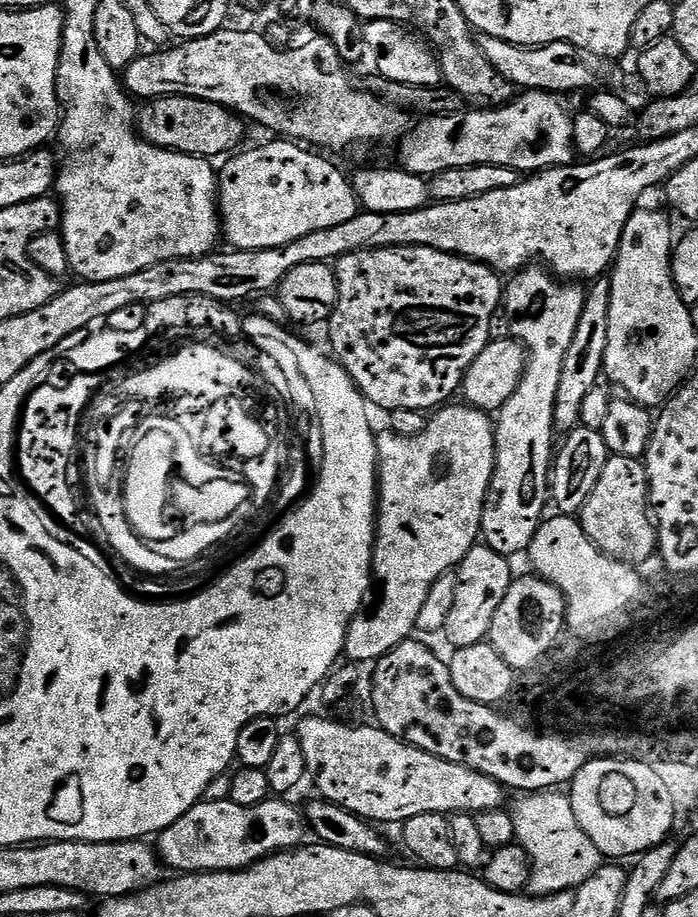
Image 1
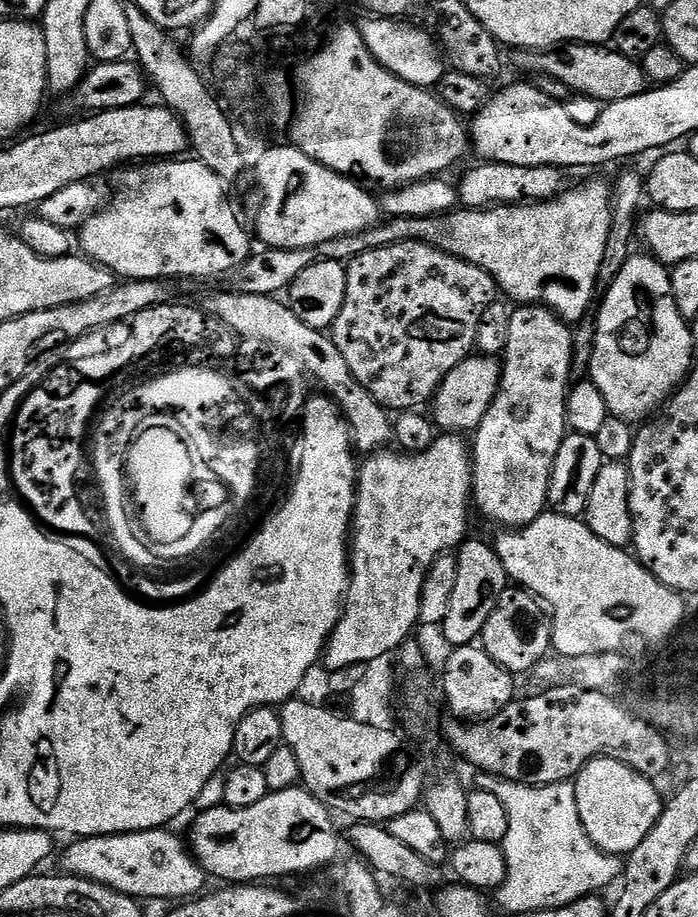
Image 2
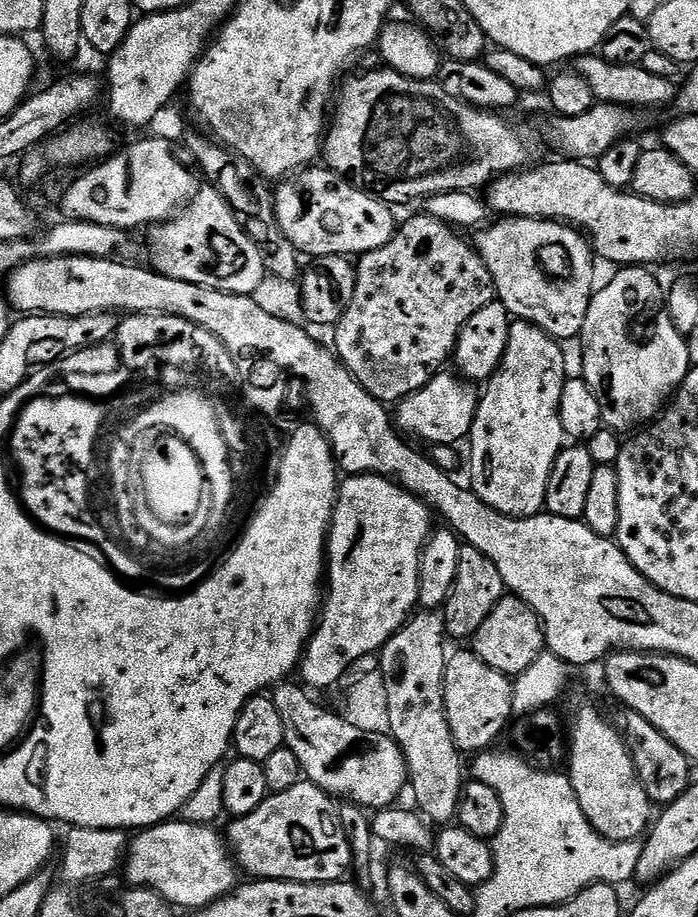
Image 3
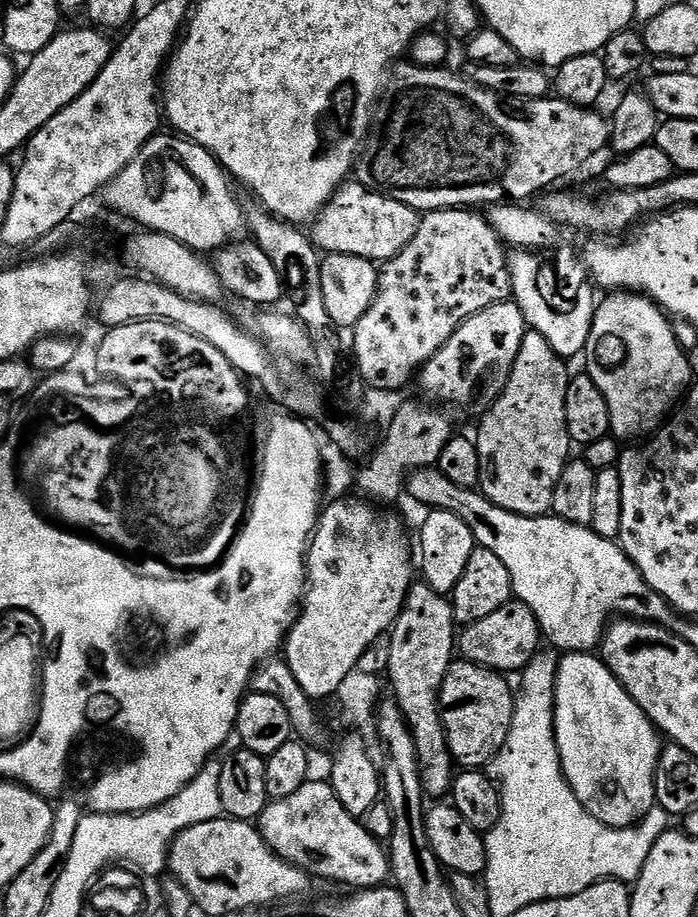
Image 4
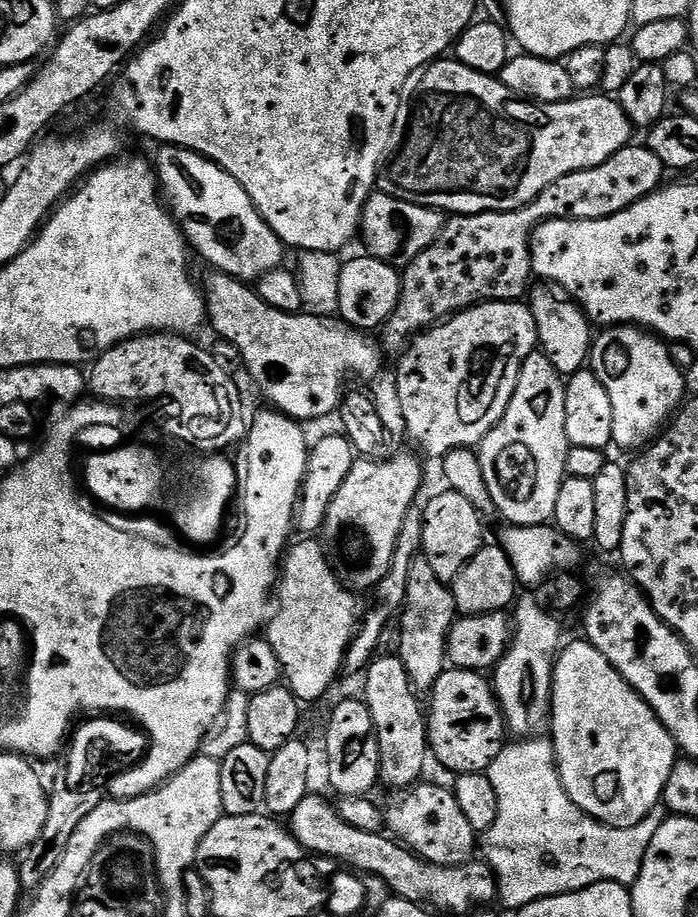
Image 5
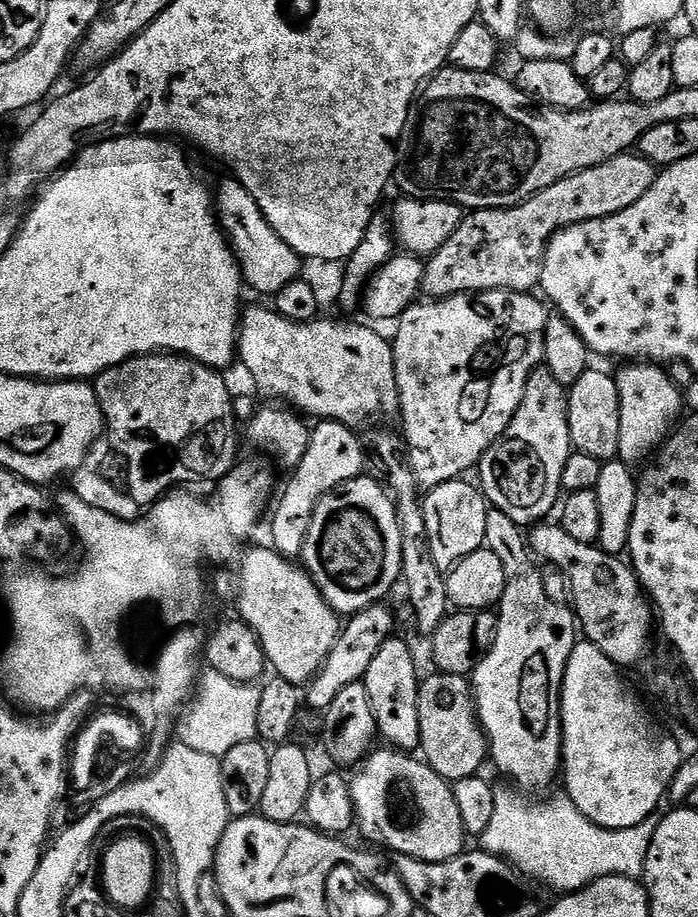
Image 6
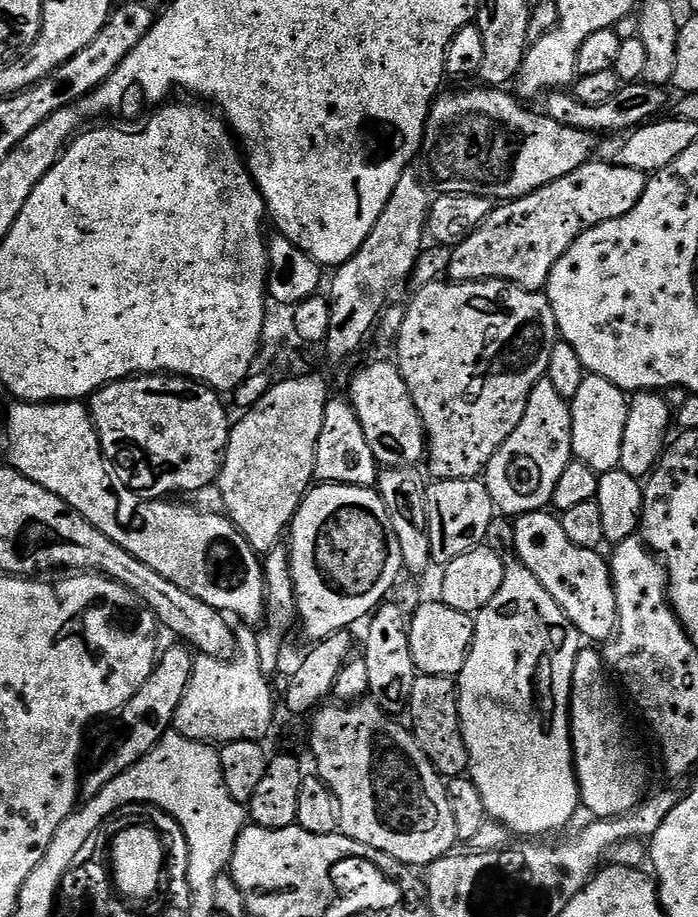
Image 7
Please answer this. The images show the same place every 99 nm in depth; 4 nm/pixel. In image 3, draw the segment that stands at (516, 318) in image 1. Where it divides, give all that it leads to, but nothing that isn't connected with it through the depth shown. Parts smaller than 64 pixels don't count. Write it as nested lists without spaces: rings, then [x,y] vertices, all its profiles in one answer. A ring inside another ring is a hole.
[[[513,319],[510,338],[506,342],[506,354],[500,369],[487,381],[479,397],[474,422],[470,433],[472,444],[472,491],[494,510],[507,516],[527,518],[539,516],[545,511],[544,499],[550,482],[550,474],[558,454],[566,444],[560,417],[560,403],[566,373],[564,373],[564,352],[553,337],[531,324],[528,320]]]

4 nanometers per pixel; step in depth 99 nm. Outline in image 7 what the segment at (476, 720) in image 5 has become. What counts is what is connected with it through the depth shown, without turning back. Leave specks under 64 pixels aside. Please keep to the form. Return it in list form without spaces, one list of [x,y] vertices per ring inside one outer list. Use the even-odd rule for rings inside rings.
[[[417,675],[407,715],[412,716],[410,731],[416,737],[418,746],[422,746],[426,758],[430,758],[441,777],[455,778],[469,771],[468,747],[460,725],[460,693],[453,677]]]

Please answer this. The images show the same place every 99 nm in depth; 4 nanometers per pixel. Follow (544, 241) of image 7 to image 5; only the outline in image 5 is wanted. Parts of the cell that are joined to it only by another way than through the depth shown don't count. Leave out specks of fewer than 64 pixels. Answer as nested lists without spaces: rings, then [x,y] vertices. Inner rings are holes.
[[[629,146],[618,150],[618,154],[606,158],[602,166],[594,166],[581,172],[566,174],[566,178],[558,178],[558,182],[546,186],[546,190],[542,190],[538,198],[534,198],[517,212],[483,212],[469,216],[456,214],[445,219],[444,229],[440,231],[436,241],[426,250],[422,250],[422,254],[418,254],[418,258],[414,258],[403,269],[400,277],[400,301],[383,329],[383,351],[399,353],[402,345],[413,334],[427,330],[437,322],[443,322],[449,316],[455,316],[456,313],[463,312],[465,308],[473,308],[476,304],[487,304],[493,300],[523,301],[529,295],[530,285],[534,280],[532,252],[528,249],[528,243],[532,240],[532,232],[543,220],[610,218],[634,206],[634,202],[646,198],[665,183],[666,169],[662,158],[658,158],[658,154],[651,152],[647,146],[636,147]]]

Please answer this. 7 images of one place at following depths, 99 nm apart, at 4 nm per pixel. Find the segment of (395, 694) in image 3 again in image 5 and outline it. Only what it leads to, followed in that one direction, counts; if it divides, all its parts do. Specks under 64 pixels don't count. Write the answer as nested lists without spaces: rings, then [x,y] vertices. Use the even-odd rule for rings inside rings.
[[[415,559],[410,566],[405,602],[398,616],[402,626],[402,646],[398,655],[417,693],[431,693],[434,682],[445,672],[448,664],[448,632],[457,616],[451,587],[440,580],[438,574],[434,574],[428,560]]]

